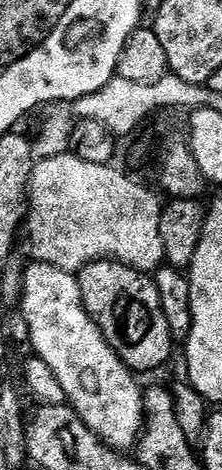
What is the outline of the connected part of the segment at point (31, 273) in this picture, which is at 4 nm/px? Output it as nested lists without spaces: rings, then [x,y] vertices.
[[[31,261],[31,264],[26,264],[24,277],[23,277],[23,294],[21,296],[21,316],[28,323],[28,337],[30,339],[29,347],[36,356],[39,356],[41,361],[45,361],[49,369],[53,371],[53,376],[61,383],[62,389],[64,389],[66,402],[70,407],[75,410],[76,414],[79,415],[81,421],[86,425],[92,433],[97,436],[102,443],[107,444],[108,447],[113,451],[118,451],[120,453],[127,453],[138,444],[142,433],[143,433],[143,393],[144,388],[139,387],[139,383],[136,376],[133,374],[131,368],[127,367],[121,361],[121,357],[117,354],[114,349],[109,345],[109,341],[105,341],[105,337],[101,333],[101,329],[95,324],[93,320],[89,317],[89,313],[85,309],[83,304],[83,298],[81,297],[81,289],[79,288],[78,278],[72,272],[66,271],[65,269],[57,269],[53,265],[48,263],[41,263],[38,261]]]

